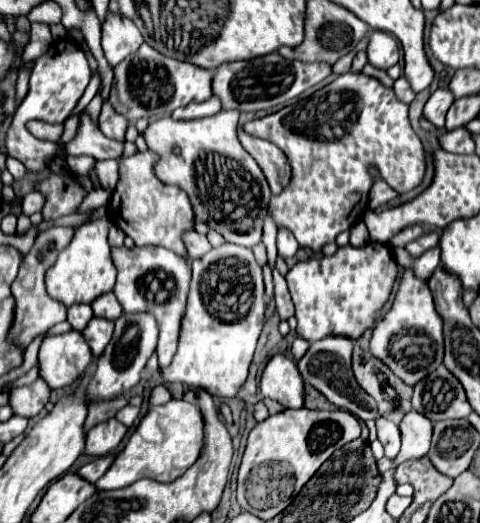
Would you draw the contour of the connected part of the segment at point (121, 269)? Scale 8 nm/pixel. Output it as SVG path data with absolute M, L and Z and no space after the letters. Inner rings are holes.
M143 246L143 248L111 248L111 258L117 268L117 300L123 306L123 312L151 312L157 322L161 322L161 334L157 344L159 356L159 370L171 364L177 352L177 338L179 338L179 318L183 316L189 292L189 262L177 258L171 250L157 248L157 246Z

